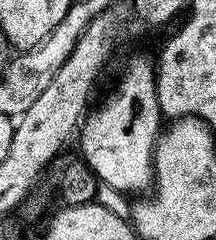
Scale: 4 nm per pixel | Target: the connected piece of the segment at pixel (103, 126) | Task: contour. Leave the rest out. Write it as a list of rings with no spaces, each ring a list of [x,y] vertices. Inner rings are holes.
[[[129,57],[115,89],[104,98],[103,105],[95,113],[92,111],[82,121],[77,136],[79,148],[83,151],[82,159],[88,167],[100,181],[124,194],[146,193],[155,179],[155,144],[161,131],[155,70],[156,65],[152,61],[150,64],[145,57]]]

